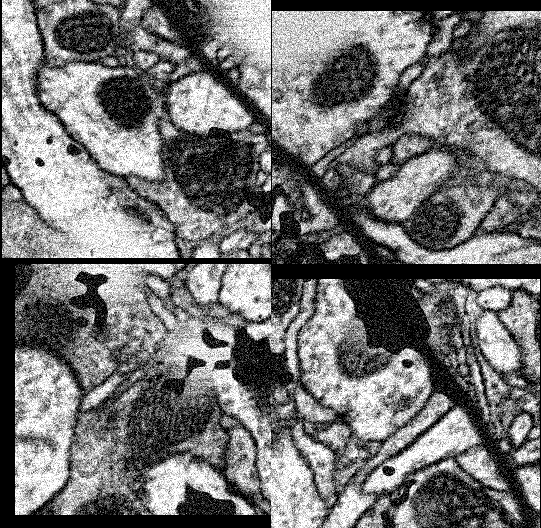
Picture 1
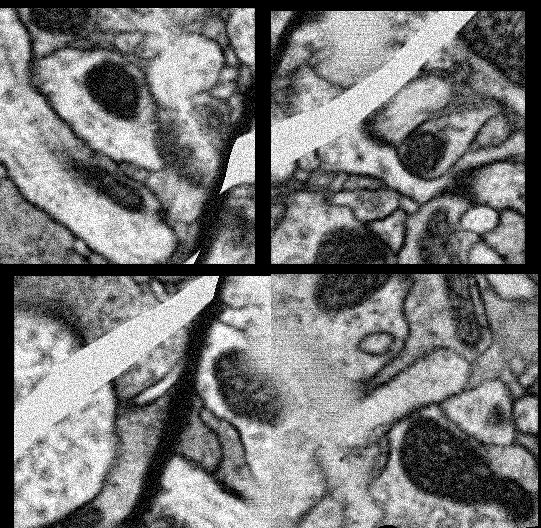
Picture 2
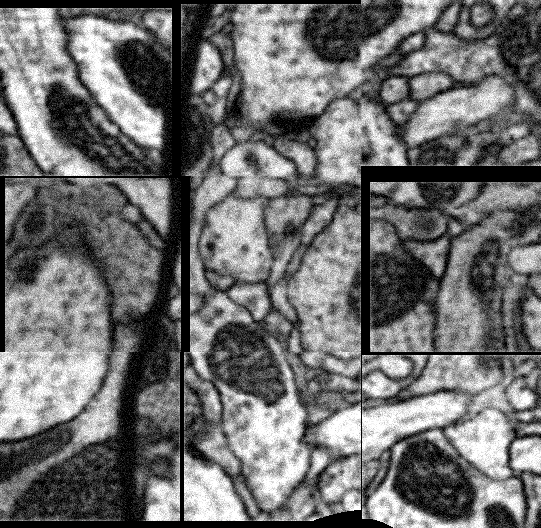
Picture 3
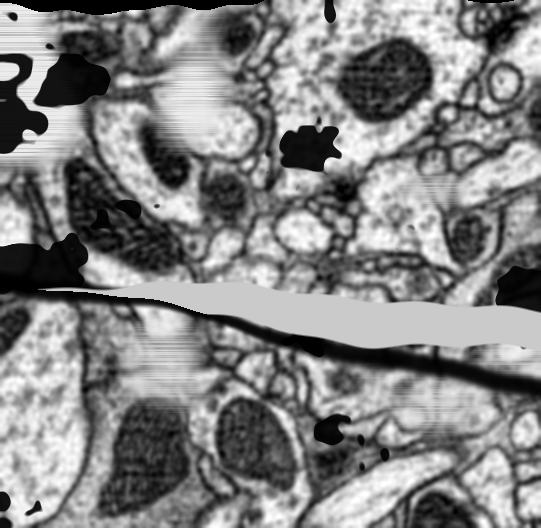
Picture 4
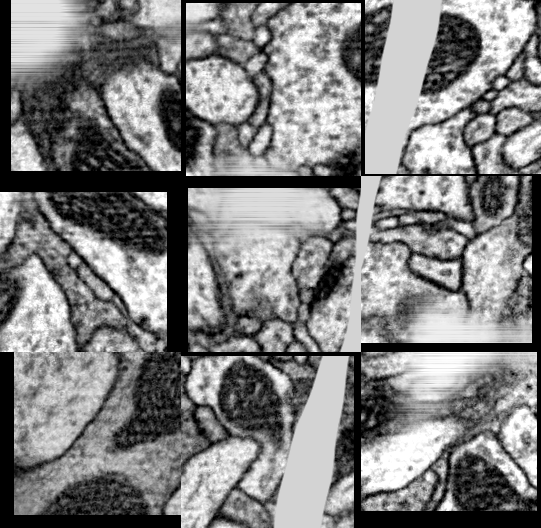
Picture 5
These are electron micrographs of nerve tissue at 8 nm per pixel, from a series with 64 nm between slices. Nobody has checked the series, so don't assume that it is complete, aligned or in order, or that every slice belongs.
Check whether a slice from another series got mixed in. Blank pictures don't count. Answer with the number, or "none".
none

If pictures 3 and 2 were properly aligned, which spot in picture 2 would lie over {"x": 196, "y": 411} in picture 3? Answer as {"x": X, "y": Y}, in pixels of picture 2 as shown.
{"x": 220, "y": 452}

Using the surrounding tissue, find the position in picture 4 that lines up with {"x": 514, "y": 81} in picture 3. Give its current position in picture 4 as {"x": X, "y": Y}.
{"x": 539, "y": 149}

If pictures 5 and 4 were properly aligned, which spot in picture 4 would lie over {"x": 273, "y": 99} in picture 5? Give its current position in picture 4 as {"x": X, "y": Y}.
{"x": 270, "y": 132}

